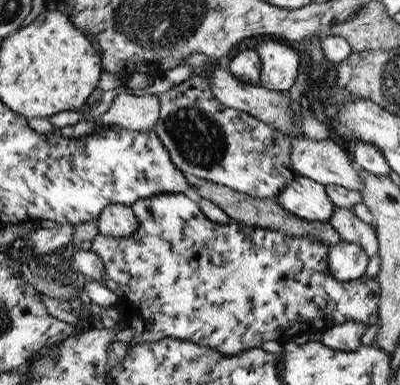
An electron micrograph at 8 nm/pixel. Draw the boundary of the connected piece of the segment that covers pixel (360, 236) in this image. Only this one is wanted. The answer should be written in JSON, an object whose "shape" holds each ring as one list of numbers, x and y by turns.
{"shape":[[334,208,327,222,342,240,357,243,370,258,377,253,377,237,371,225,362,222,347,208]]}

